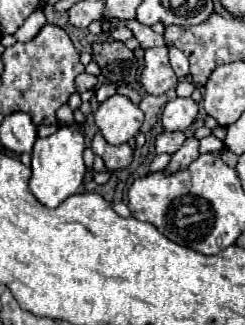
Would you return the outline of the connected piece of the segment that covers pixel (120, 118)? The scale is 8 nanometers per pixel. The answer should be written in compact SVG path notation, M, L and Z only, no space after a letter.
M113 94L95 112L95 124L109 144L129 142L143 124L143 112L127 96Z

